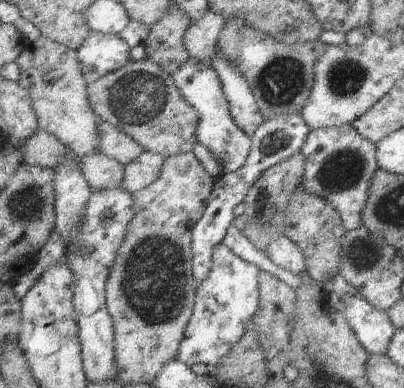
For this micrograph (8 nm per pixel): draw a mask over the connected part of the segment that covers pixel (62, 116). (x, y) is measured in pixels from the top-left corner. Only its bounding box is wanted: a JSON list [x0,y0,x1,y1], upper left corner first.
[17,40,100,158]

